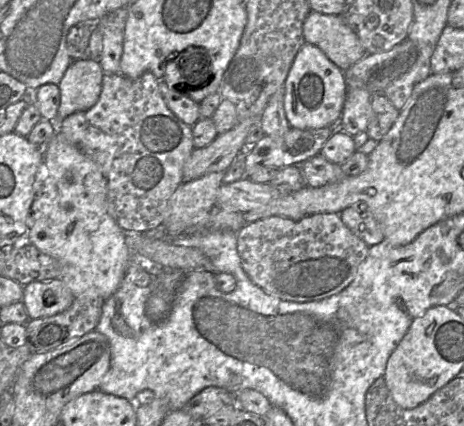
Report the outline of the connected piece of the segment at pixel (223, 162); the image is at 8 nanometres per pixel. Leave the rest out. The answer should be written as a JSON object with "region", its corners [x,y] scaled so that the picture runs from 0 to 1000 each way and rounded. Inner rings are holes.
{"region":[[[534,277],[515,284],[498,305],[470,317],[448,343],[420,347],[394,390],[394,427],[487,401],[517,359],[541,298],[558,282]]]}

